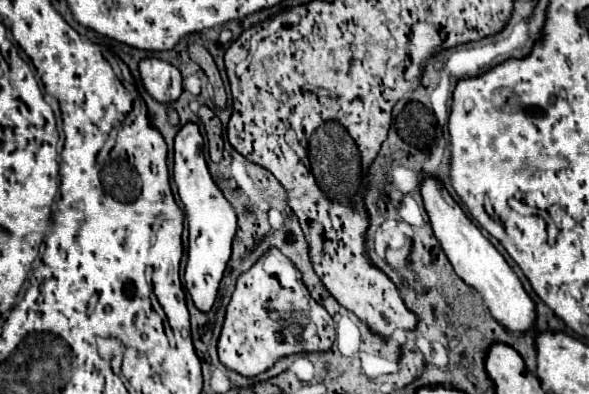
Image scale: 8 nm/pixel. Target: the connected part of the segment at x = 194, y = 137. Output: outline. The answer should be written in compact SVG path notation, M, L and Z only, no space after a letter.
M195 123L183 125L175 135L175 173L173 181L177 193L185 205L185 215L189 223L189 253L185 267L185 287L203 313L209 313L219 291L227 261L231 257L231 243L237 231L237 215L233 205L225 199L217 183L213 181L207 161L203 157L203 137Z

